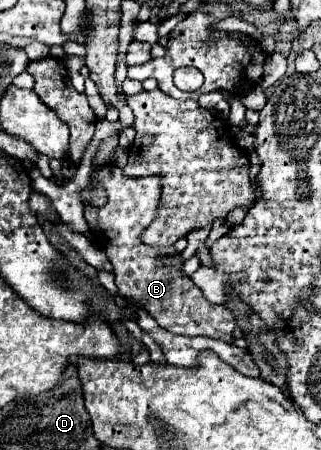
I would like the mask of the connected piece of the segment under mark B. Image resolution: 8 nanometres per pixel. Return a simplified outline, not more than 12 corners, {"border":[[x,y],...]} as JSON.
{"border":[[103,166],[85,220],[123,298],[161,328],[233,342],[235,318],[151,248],[159,176]]}

